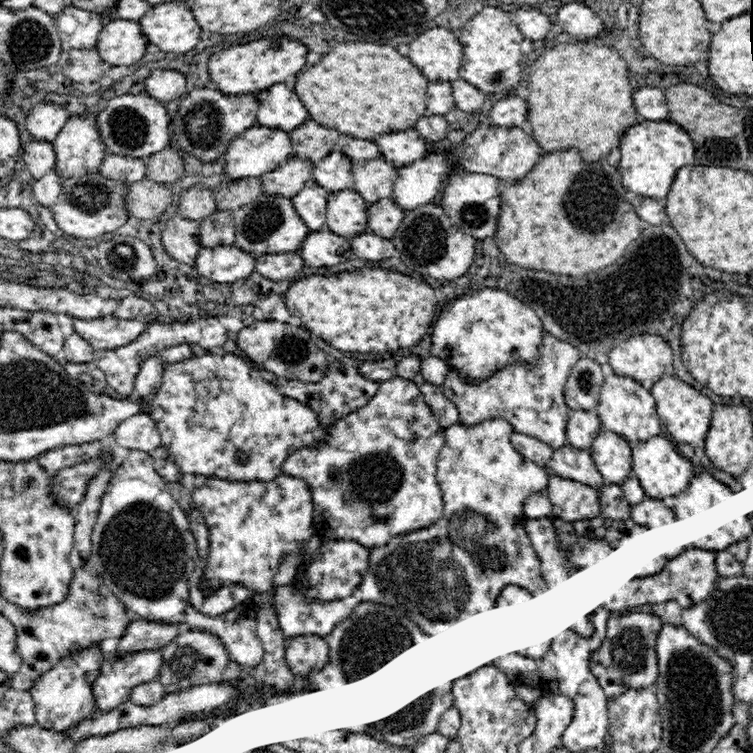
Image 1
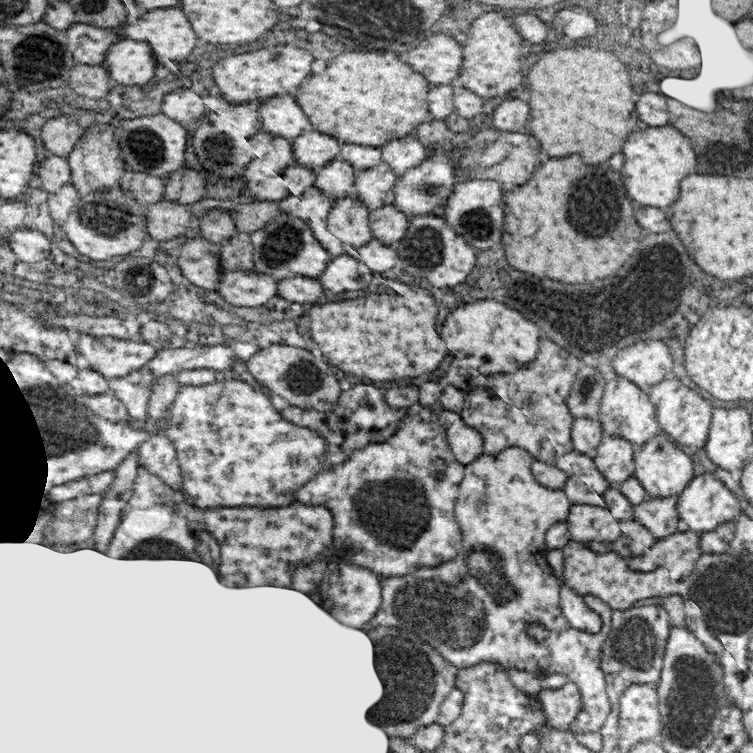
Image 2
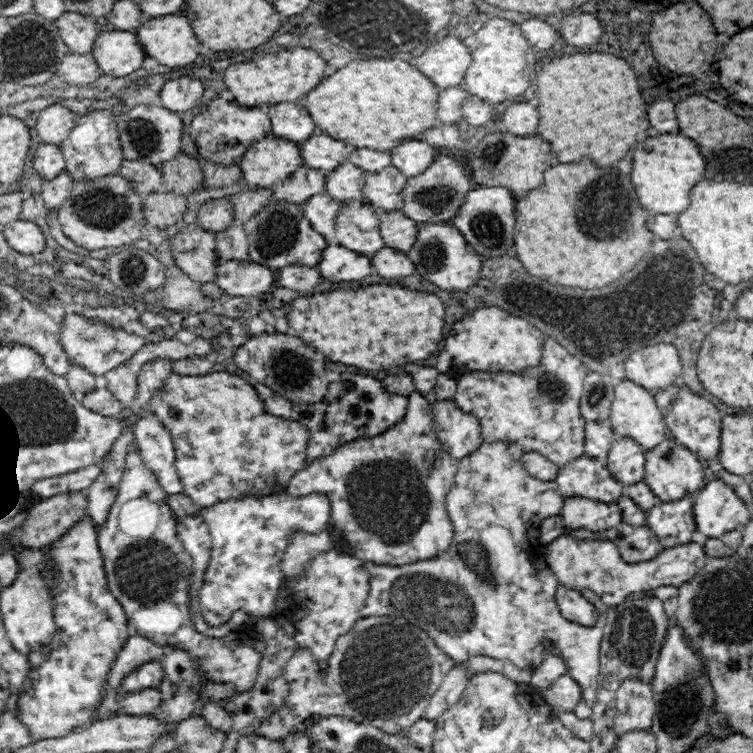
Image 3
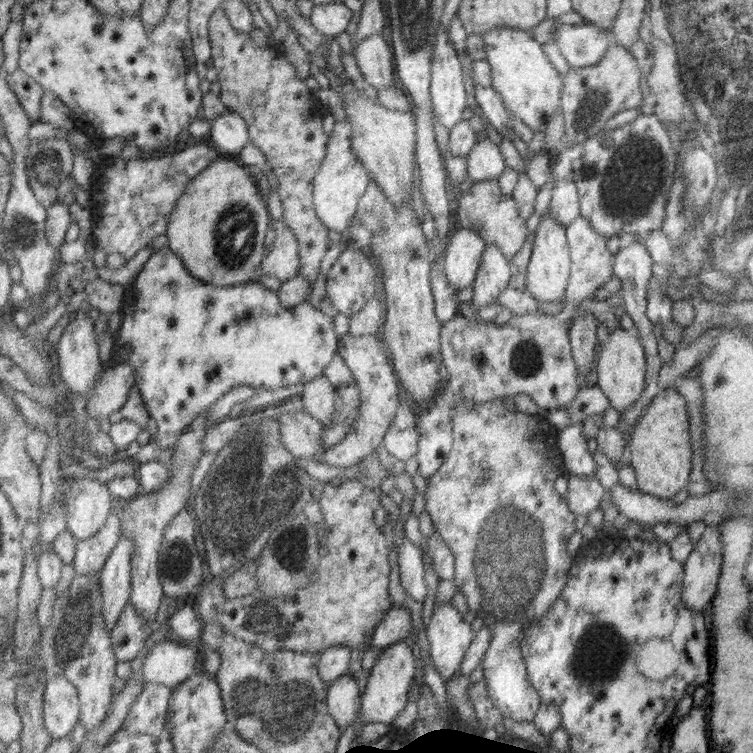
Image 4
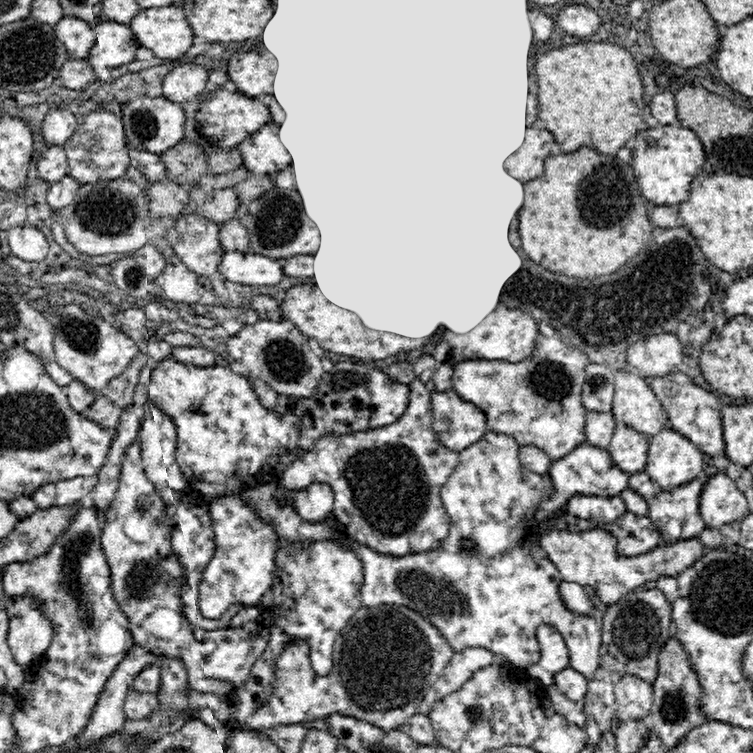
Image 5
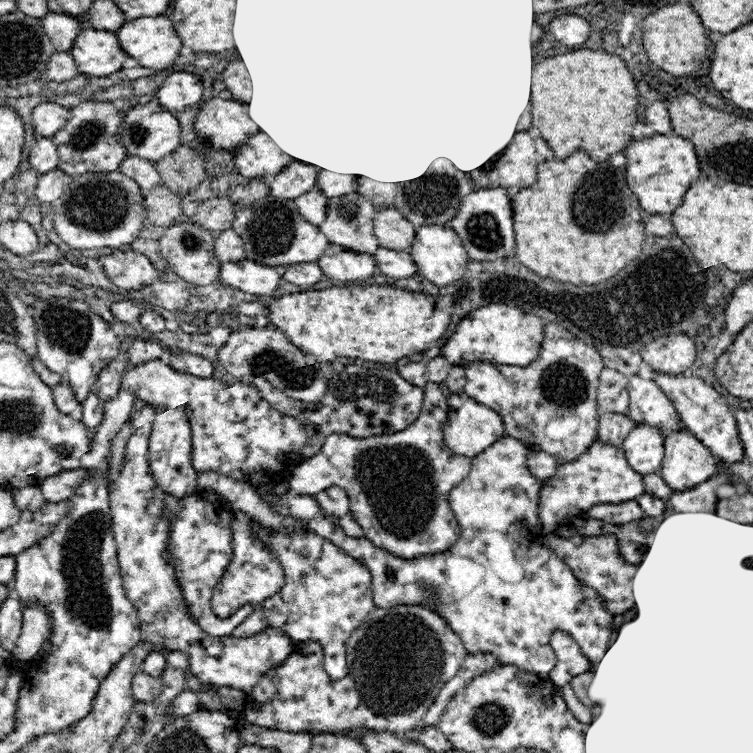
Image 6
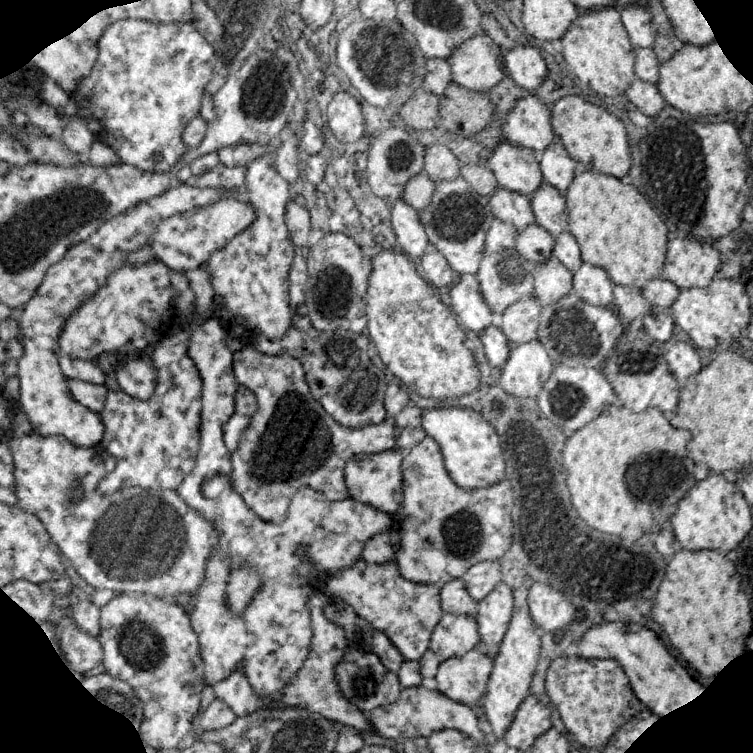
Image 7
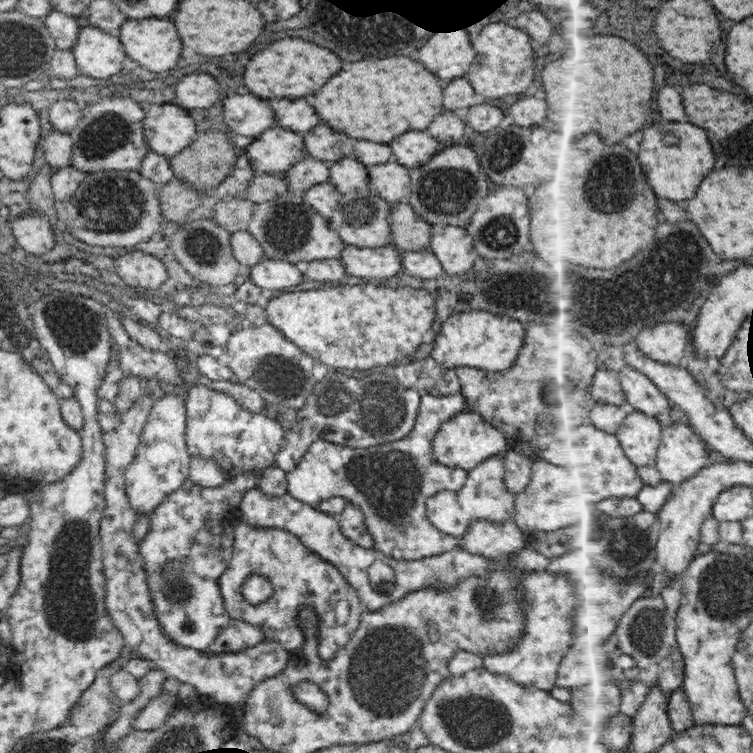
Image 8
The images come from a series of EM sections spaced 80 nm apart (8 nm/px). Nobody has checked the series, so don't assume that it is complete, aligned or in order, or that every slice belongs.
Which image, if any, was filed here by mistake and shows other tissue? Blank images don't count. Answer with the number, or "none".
4

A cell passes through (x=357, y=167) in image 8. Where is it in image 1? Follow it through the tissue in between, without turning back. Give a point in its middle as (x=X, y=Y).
(x=334, y=174)

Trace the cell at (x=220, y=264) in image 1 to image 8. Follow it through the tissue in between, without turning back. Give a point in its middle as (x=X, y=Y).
(x=271, y=274)

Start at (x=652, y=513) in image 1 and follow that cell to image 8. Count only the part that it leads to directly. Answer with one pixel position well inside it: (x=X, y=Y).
(x=681, y=518)

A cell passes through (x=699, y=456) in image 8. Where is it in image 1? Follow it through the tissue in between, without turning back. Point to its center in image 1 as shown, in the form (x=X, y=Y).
(x=663, y=474)

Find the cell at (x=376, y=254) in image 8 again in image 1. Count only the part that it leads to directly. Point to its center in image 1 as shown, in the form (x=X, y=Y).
(x=324, y=250)

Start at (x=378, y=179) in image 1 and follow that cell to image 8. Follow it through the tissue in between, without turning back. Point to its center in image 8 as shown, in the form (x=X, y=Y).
(x=391, y=181)

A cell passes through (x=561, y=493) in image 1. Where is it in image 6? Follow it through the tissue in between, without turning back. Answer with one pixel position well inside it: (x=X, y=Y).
(x=619, y=514)

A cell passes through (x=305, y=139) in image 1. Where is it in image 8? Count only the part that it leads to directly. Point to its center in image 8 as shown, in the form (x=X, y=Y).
(x=324, y=143)

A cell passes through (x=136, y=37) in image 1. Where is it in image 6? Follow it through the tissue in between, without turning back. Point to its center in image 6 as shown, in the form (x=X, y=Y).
(x=97, y=53)

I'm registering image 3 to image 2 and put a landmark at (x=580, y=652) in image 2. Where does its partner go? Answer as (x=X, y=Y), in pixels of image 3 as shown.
(x=572, y=644)

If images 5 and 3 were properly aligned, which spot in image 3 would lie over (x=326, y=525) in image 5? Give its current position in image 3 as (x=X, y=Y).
(x=328, y=533)

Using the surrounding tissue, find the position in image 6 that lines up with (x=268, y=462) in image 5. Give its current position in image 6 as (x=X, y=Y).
(x=280, y=467)

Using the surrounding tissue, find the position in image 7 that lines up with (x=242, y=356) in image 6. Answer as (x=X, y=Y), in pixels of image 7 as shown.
(x=330, y=258)

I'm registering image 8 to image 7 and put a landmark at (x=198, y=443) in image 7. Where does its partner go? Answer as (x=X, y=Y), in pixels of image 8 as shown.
(x=338, y=569)

